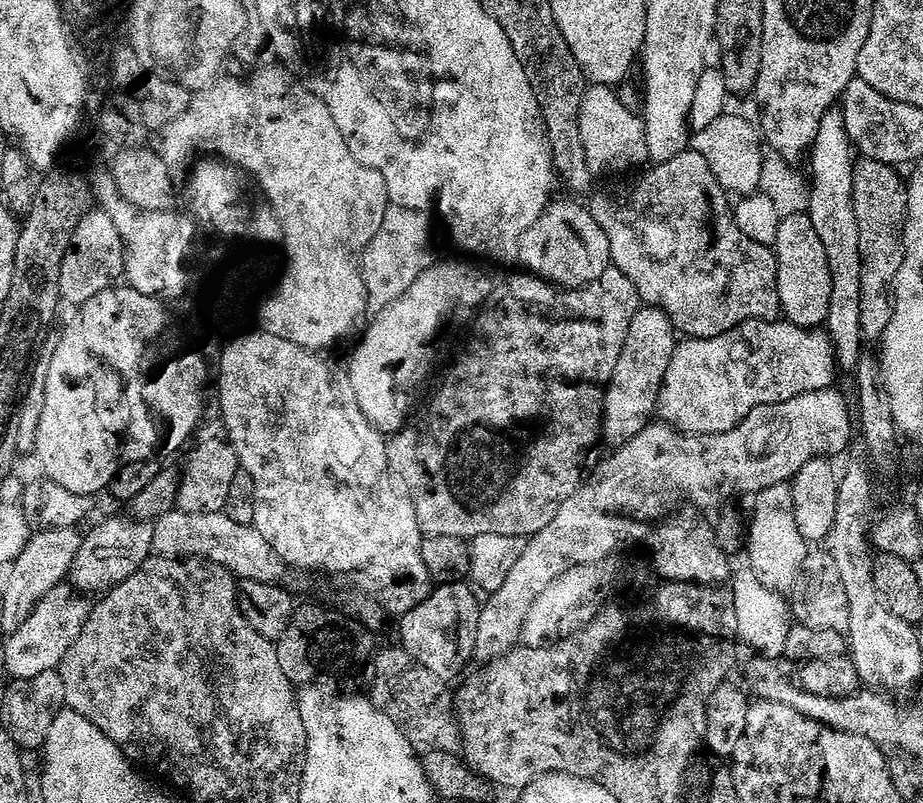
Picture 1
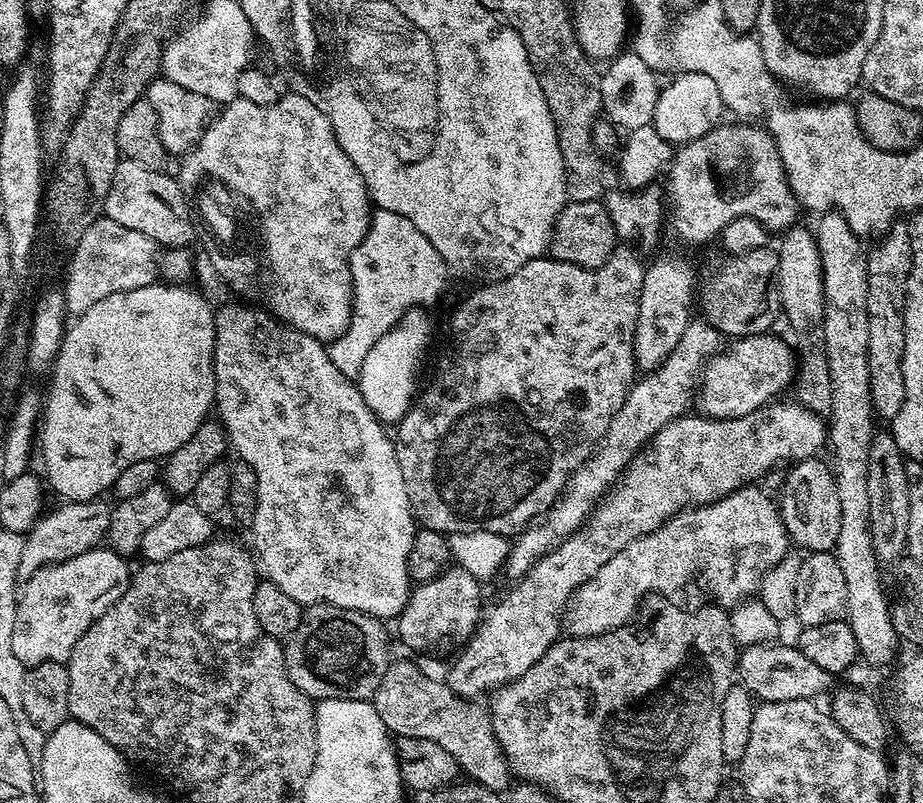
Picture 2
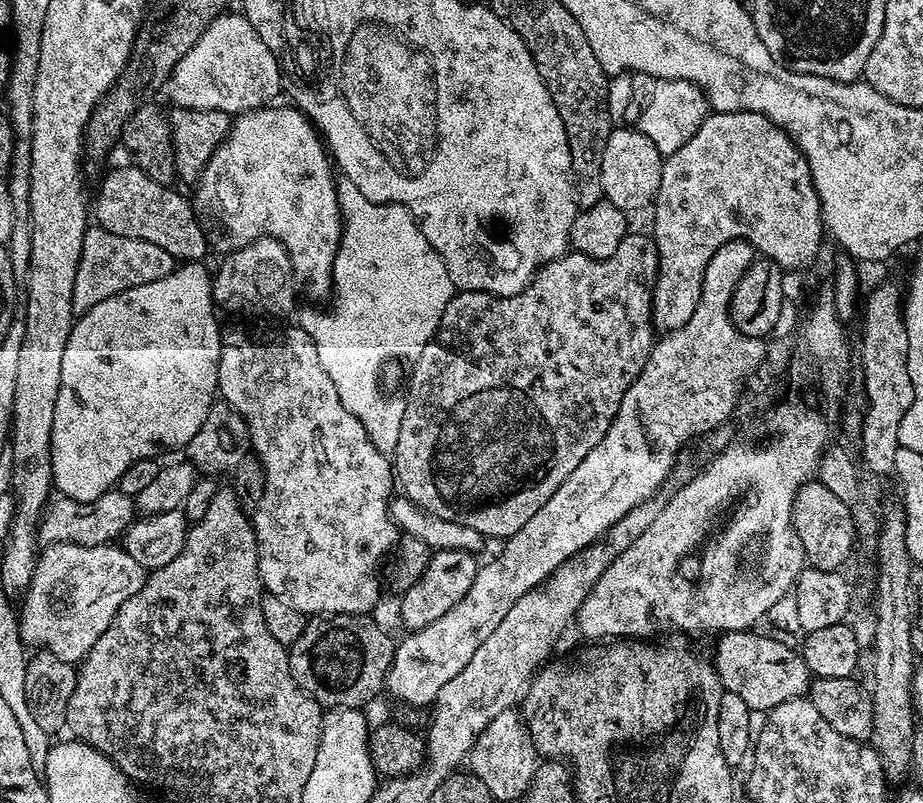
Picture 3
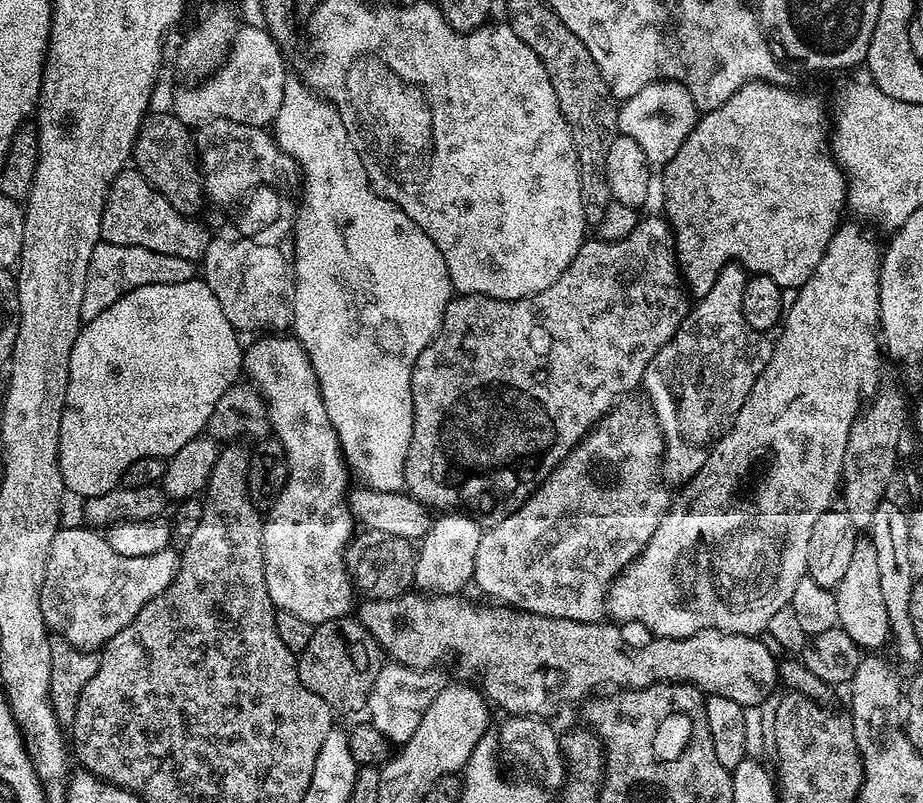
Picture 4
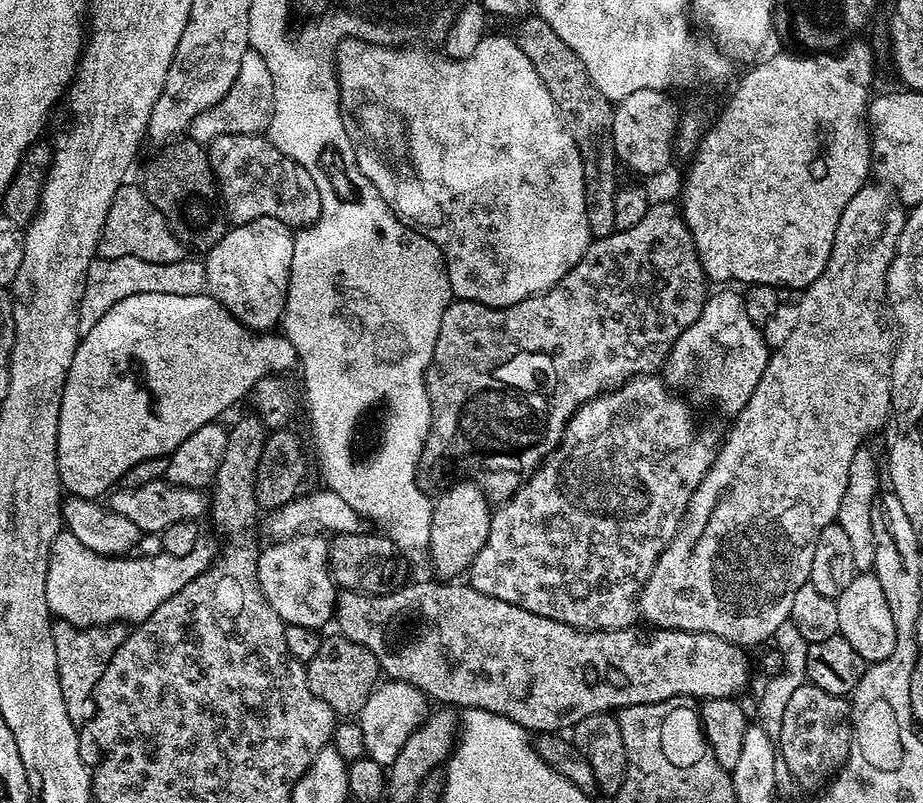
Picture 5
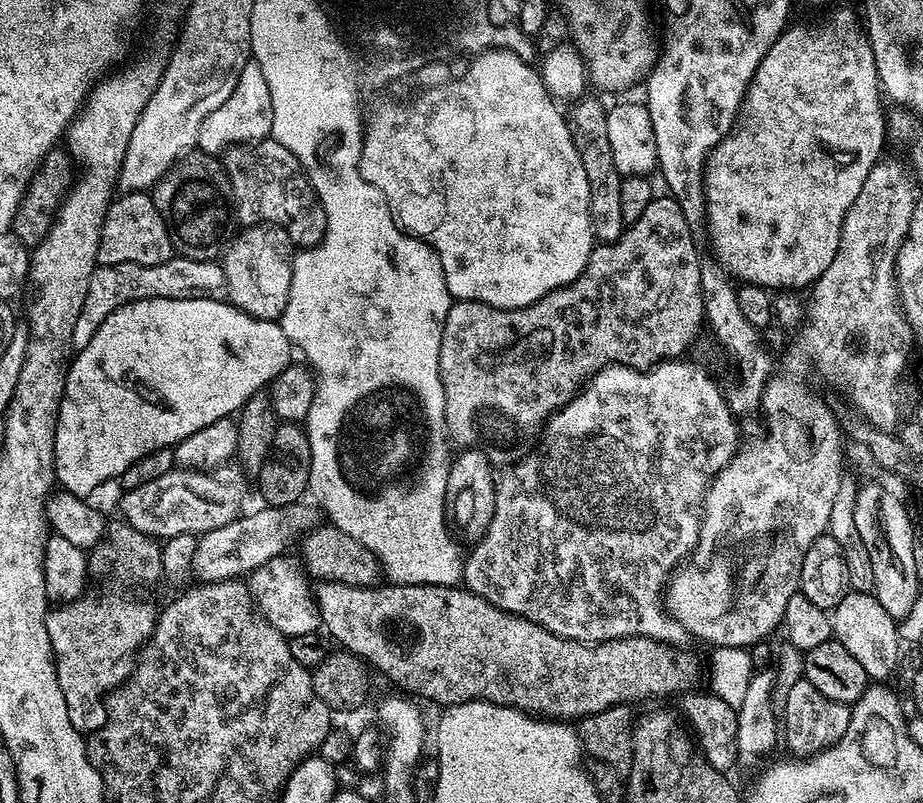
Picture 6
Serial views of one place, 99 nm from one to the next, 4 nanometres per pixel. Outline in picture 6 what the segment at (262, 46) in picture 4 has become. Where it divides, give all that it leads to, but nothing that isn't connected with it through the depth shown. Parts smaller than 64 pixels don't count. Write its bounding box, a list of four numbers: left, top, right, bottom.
[196,62,274,157]

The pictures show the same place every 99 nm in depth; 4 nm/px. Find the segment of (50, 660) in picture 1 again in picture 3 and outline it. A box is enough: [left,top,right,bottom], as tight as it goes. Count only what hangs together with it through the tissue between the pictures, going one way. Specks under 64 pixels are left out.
[18,543,146,666]

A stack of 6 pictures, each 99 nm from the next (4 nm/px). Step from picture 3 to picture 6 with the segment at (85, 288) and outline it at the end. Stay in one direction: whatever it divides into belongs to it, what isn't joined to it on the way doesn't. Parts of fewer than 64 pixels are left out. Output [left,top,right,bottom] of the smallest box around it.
[72,256,228,350]

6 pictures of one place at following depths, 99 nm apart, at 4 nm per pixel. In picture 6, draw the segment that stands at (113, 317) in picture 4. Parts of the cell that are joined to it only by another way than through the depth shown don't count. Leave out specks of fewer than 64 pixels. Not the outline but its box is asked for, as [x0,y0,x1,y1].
[54,298,294,498]

